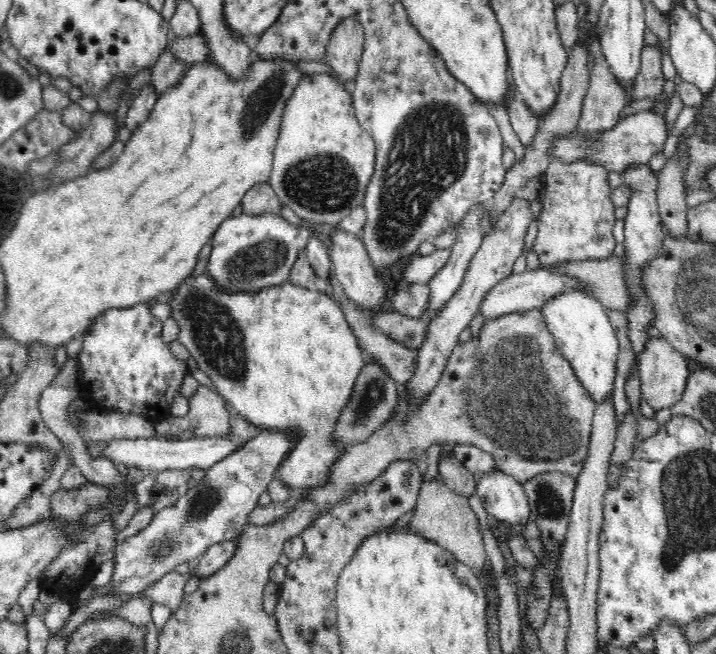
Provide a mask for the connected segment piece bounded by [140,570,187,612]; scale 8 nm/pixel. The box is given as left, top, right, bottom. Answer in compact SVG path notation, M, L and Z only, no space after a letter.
M177 571L167 572L167 574L154 582L140 597L147 597L152 602L164 604L174 612L181 603L184 592L184 586L187 584L186 576L182 576Z

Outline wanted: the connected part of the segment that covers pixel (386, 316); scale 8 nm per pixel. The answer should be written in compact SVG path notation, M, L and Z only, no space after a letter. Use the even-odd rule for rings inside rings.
M386 310L379 314L370 312L374 327L384 331L388 337L409 349L422 346L429 324L421 317L409 317L396 311Z

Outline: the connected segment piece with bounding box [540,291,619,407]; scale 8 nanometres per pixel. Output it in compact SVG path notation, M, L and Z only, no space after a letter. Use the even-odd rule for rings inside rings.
M570 291L556 296L540 311L548 321L557 350L572 365L573 374L577 376L588 399L593 401L594 407L611 402L619 342L609 321L607 309L592 294Z

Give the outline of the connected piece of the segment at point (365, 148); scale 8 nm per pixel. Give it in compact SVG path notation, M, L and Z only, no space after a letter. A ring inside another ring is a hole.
M313 73L308 76L301 76L297 83L297 87L292 92L292 97L284 106L284 112L281 120L281 129L278 135L277 143L275 144L275 151L273 154L273 165L269 176L269 183L272 189L276 191L276 195L280 197L285 208L290 207L298 216L304 218L310 223L321 223L325 227L333 224L338 224L342 218L348 216L350 211L356 206L363 204L365 192L375 171L375 142L373 138L366 132L359 123L357 116L354 113L353 96L351 90L342 87L342 82L339 79L328 75L328 73Z

